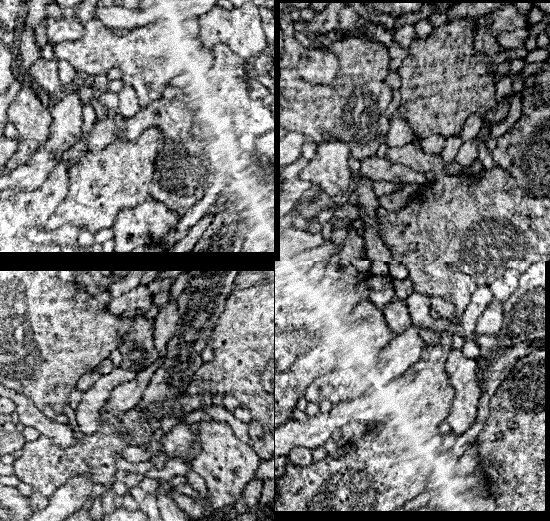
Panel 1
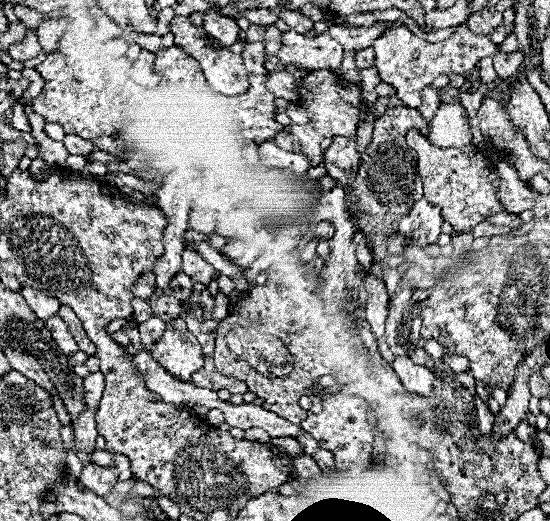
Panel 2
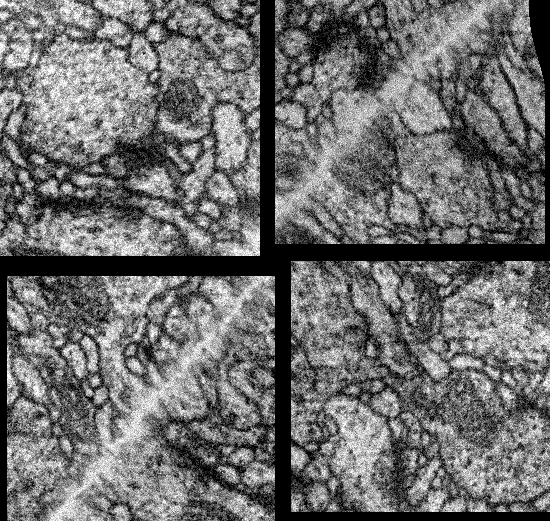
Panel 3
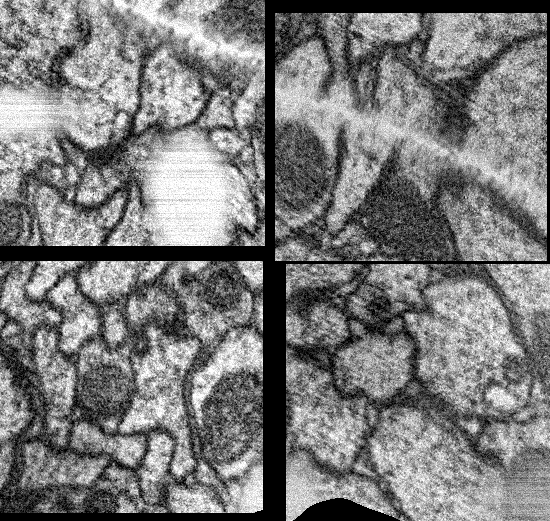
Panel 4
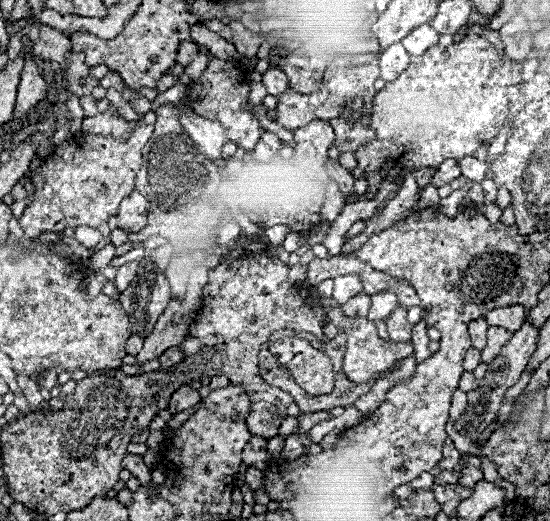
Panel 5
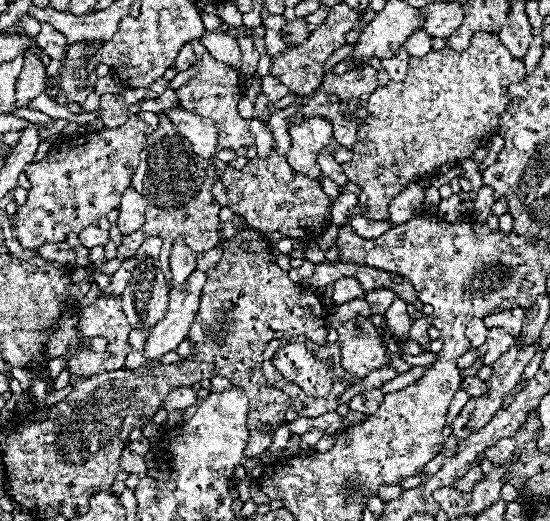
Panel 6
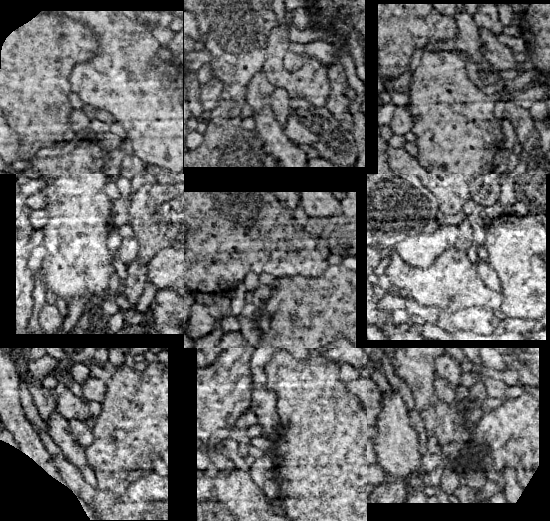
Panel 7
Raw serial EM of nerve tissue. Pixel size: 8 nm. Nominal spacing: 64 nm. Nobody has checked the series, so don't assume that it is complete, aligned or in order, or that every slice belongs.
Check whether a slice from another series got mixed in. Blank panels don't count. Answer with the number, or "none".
4

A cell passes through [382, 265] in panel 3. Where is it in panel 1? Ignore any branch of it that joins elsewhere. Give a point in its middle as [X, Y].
[167, 320]

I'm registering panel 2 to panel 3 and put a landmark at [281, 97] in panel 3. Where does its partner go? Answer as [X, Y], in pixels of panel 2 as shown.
[276, 138]

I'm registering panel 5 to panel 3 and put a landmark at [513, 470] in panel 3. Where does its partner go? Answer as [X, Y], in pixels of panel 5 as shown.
[52, 477]

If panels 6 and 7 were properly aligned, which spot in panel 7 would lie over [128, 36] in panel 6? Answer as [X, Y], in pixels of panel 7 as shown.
[539, 245]

